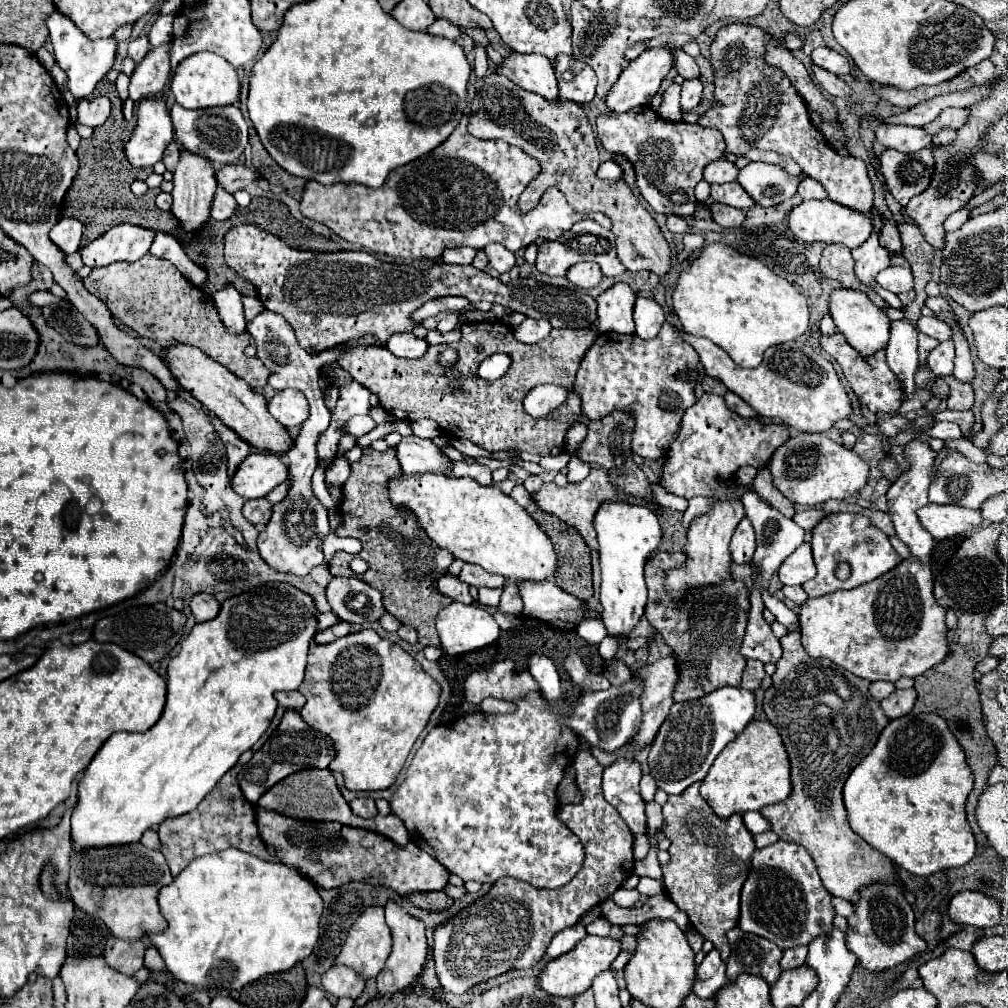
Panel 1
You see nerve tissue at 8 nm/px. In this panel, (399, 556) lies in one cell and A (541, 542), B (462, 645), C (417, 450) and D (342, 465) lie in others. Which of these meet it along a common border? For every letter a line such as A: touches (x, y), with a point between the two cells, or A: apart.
A: touches (415, 518)
B: touches (435, 624)
C: touches (397, 460)
D: touches (348, 474)

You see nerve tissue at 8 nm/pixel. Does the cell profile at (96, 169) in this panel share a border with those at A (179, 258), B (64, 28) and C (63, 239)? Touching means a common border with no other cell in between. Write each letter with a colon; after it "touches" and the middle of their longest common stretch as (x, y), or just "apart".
A: touches (168, 234)
B: touches (96, 84)
C: touches (81, 226)

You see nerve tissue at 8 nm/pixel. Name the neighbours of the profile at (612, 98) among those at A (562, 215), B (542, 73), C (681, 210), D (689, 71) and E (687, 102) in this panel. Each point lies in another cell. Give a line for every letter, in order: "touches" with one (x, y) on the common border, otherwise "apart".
A: apart
B: apart
C: touches (628, 110)
D: touches (673, 58)
E: apart

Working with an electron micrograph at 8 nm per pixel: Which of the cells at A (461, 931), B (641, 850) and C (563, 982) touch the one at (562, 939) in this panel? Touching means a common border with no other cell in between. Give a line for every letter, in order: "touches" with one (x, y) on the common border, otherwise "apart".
A: touches (556, 934)
B: apart
C: touches (568, 950)

